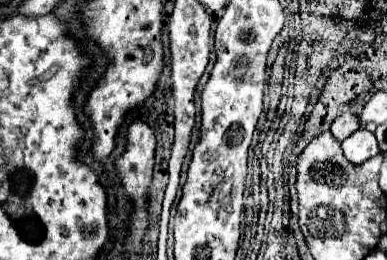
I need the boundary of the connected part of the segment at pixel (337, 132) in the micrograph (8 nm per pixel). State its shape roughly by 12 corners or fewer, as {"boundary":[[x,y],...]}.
{"boundary":[[343,113],[331,123],[331,133],[341,143],[355,129],[359,117]]}

